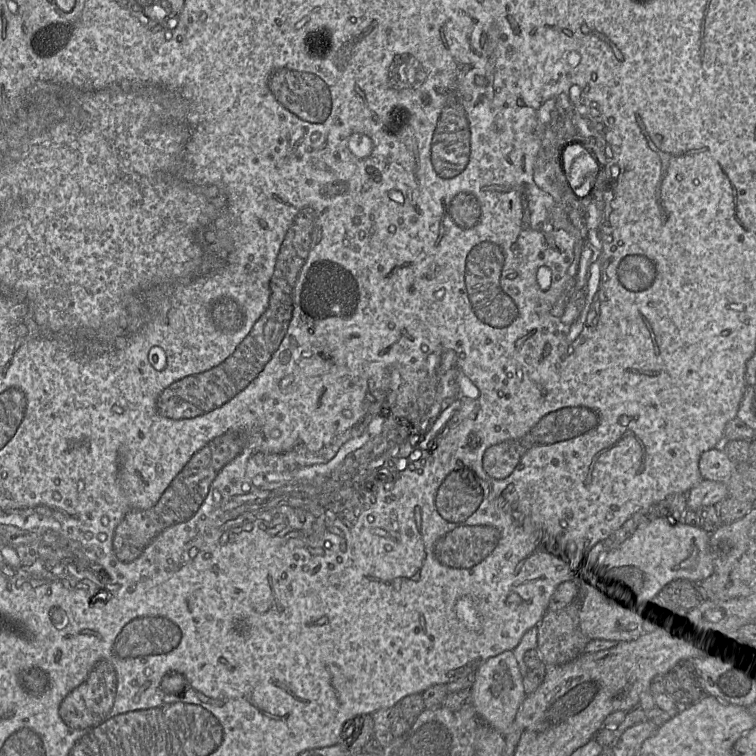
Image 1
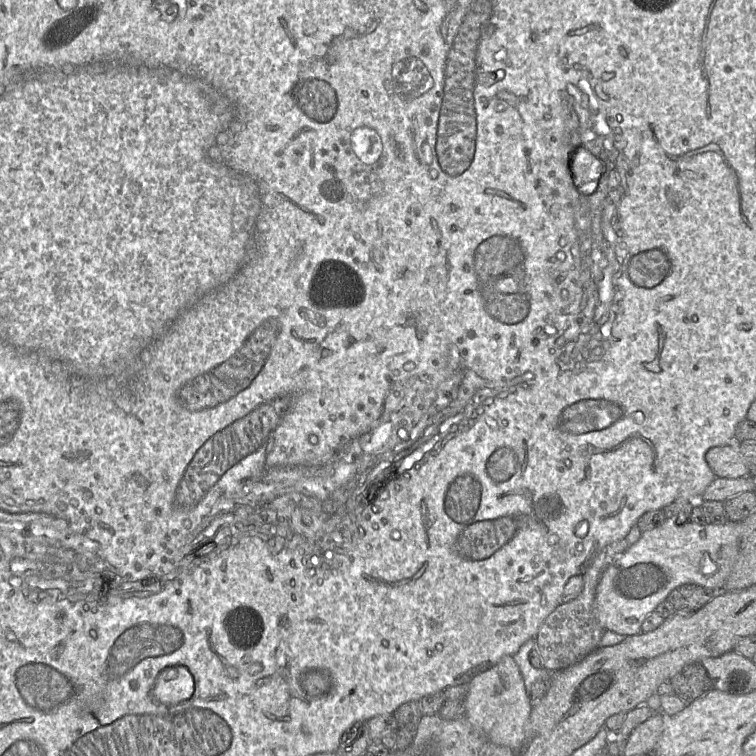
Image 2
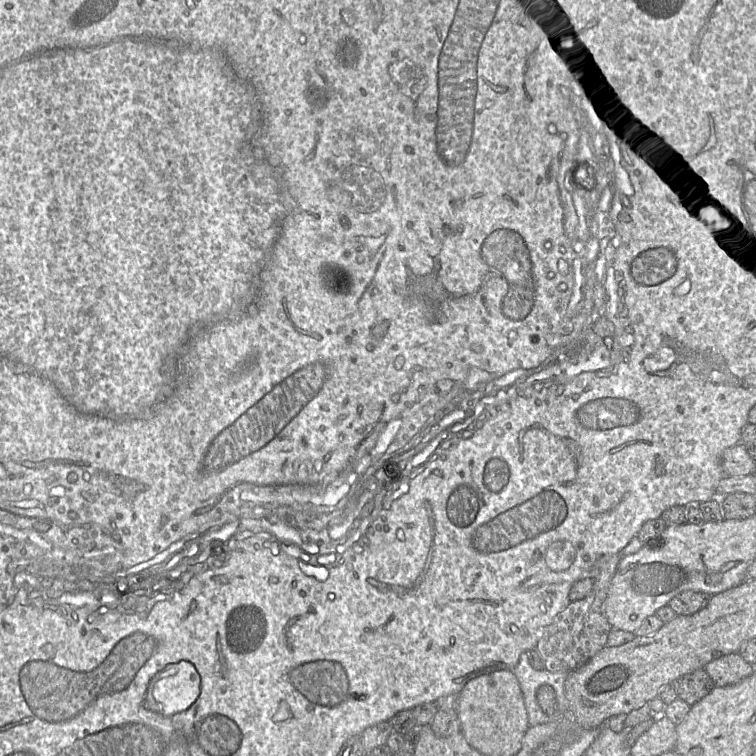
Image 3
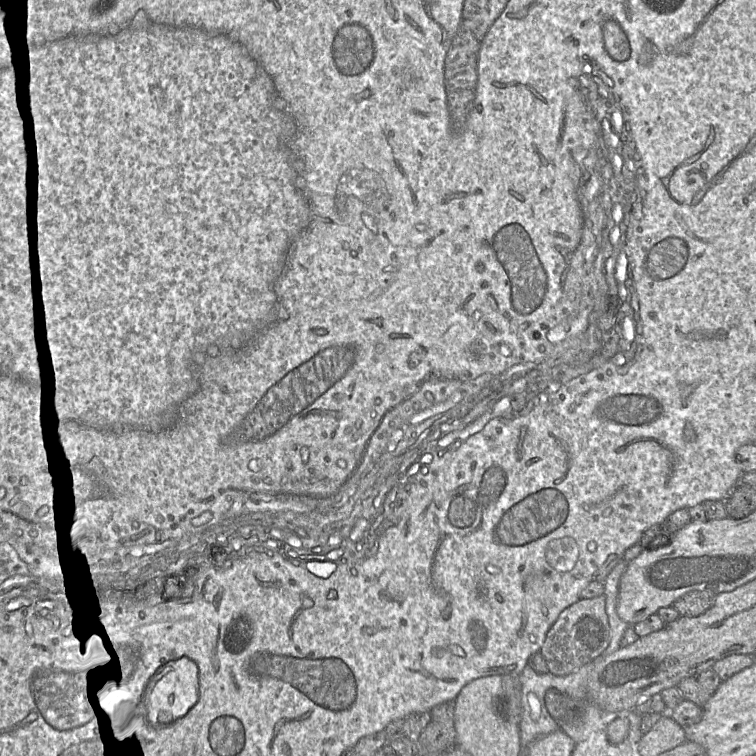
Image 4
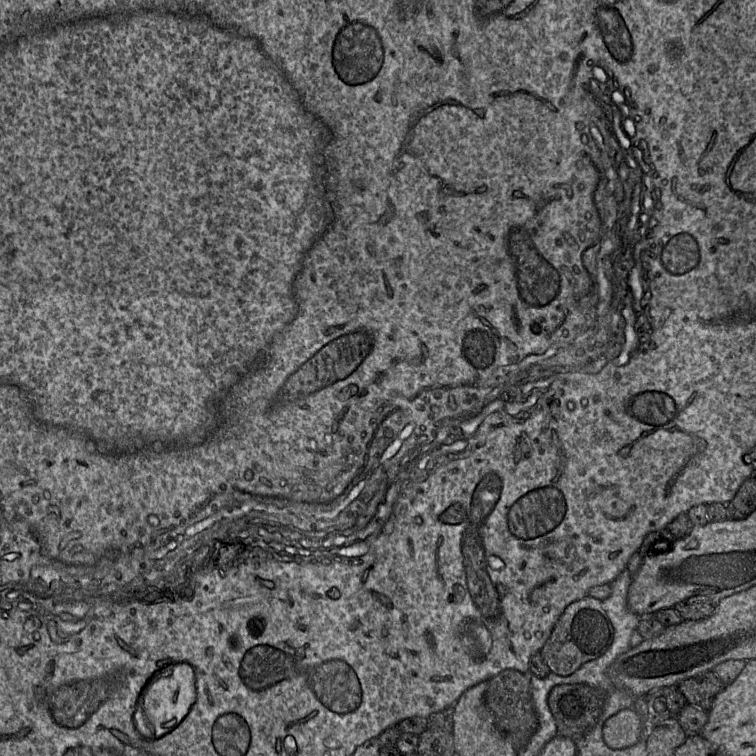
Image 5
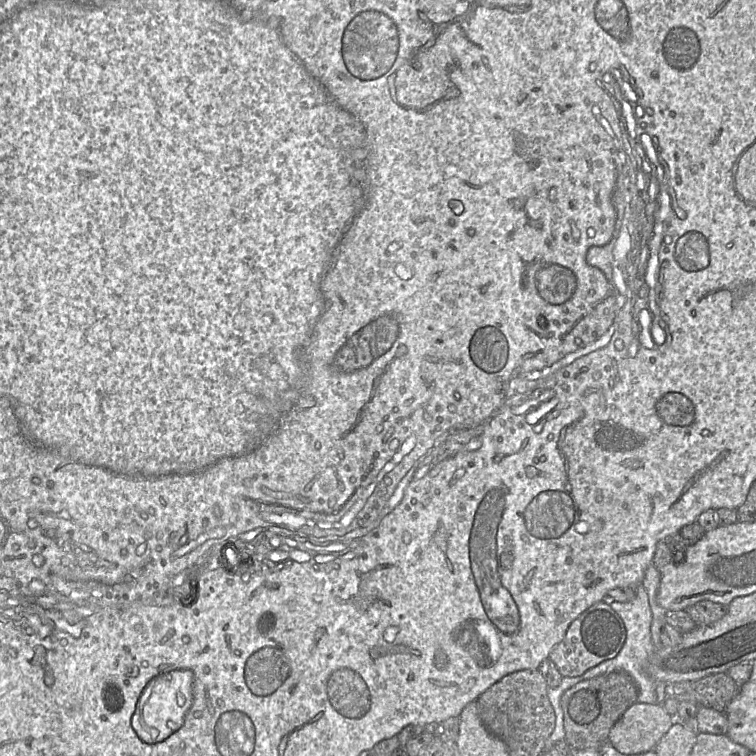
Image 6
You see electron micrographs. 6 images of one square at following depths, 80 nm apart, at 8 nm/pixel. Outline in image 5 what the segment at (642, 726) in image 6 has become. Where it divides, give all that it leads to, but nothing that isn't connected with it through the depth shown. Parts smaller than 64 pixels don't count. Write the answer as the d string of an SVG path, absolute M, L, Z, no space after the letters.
M628 708L609 718L603 727L603 738L608 747L624 749L636 744L642 733L642 720L639 714Z

